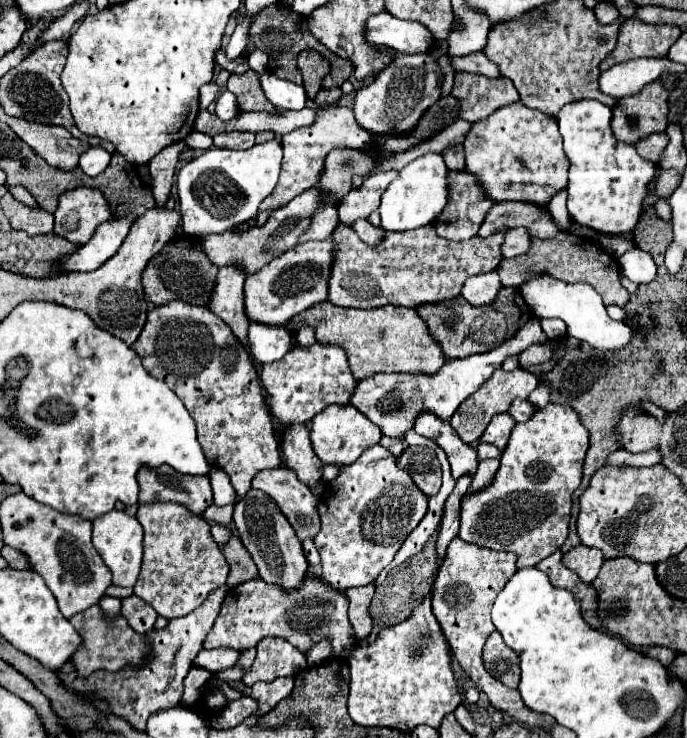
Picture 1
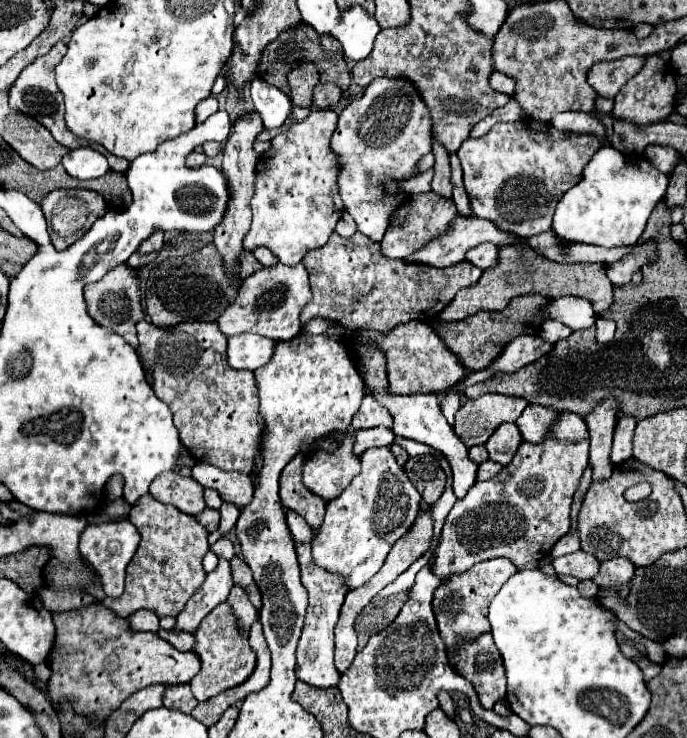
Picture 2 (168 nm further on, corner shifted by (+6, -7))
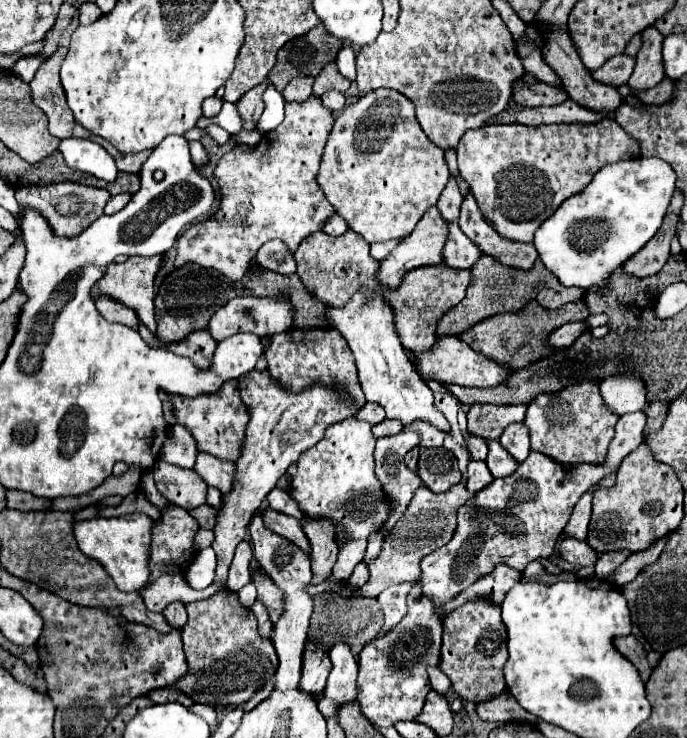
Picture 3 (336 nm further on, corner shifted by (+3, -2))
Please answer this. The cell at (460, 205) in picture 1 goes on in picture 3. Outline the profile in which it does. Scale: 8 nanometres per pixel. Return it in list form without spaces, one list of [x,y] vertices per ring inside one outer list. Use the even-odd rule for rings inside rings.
[[[391,239],[391,241],[383,241],[383,243],[373,243],[371,245],[371,255],[377,259],[377,261],[383,261],[403,239]]]

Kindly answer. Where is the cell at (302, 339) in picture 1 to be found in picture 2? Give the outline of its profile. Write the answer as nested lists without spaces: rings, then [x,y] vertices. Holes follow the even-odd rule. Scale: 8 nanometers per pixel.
[[[334,232],[322,248],[306,252],[302,262],[308,270],[312,290],[310,304],[306,304],[300,316],[302,324],[322,316],[350,330],[370,328],[376,332],[390,332],[394,326],[410,320],[432,322],[446,304],[454,300],[460,288],[472,286],[482,276],[480,268],[466,262],[450,268],[434,268],[384,258],[380,254],[380,244],[358,232],[352,238],[342,238]]]

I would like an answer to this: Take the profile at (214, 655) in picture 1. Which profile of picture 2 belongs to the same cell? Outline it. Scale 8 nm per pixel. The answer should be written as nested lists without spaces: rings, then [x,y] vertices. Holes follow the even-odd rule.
[[[88,604],[80,610],[54,612],[54,648],[46,660],[52,670],[46,682],[48,698],[54,704],[66,700],[72,708],[92,720],[104,722],[128,696],[150,684],[188,684],[200,670],[194,652],[178,652],[156,632],[136,632],[130,624],[110,612],[104,604]]]

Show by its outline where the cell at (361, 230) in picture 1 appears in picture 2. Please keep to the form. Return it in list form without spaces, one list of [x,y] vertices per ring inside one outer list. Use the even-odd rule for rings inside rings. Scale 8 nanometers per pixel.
[[[344,214],[342,216],[342,220],[336,224],[336,232],[340,236],[344,236],[344,238],[350,238],[350,236],[356,234],[356,224],[354,224],[354,220],[352,220],[350,214]]]

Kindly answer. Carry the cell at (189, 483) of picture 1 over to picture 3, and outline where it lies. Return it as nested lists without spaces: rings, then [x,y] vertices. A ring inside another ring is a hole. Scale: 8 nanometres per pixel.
[[[159,459],[153,465],[153,477],[157,491],[169,503],[179,505],[187,511],[205,503],[207,483],[193,469],[183,469]]]

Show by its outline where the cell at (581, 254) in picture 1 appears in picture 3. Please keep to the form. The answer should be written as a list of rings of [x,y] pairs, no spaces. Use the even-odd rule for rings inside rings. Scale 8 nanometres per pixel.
[[[483,255],[471,267],[471,273],[473,273],[473,279],[467,287],[465,299],[441,317],[441,321],[437,325],[437,335],[459,335],[461,331],[467,331],[469,327],[473,327],[473,323],[477,323],[485,317],[493,317],[497,313],[505,313],[505,311],[519,311],[521,307],[525,307],[527,301],[535,299],[543,287],[551,287],[553,291],[557,291],[565,303],[577,303],[585,297],[585,291],[581,287],[561,285],[559,279],[541,263],[541,259],[537,259],[529,271],[521,271],[521,269],[503,265],[501,261],[493,259],[491,255]]]

